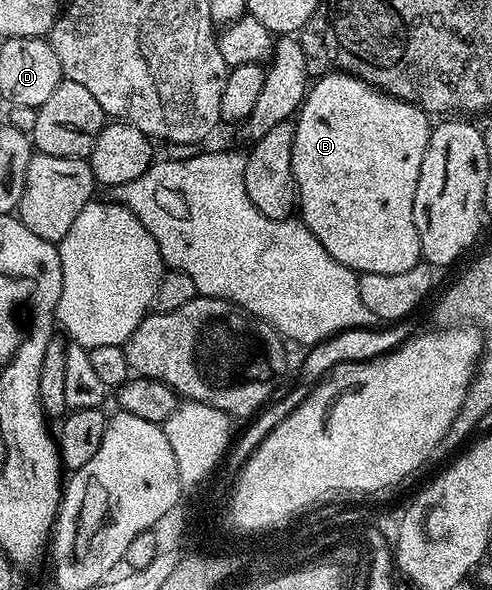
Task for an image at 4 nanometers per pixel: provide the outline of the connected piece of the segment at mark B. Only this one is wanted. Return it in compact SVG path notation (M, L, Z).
M328 72L326 76L318 76L312 81L311 87L305 93L305 101L295 117L293 130L293 153L291 166L293 167L293 183L297 186L297 199L299 201L299 216L306 226L319 238L323 250L335 258L352 272L371 274L403 274L403 270L411 270L422 259L419 234L415 230L413 207L415 206L415 186L419 182L419 170L423 166L423 154L427 150L429 133L431 131L430 117L421 108L408 104L380 88L373 88L363 82L358 76L350 76L347 72Z

